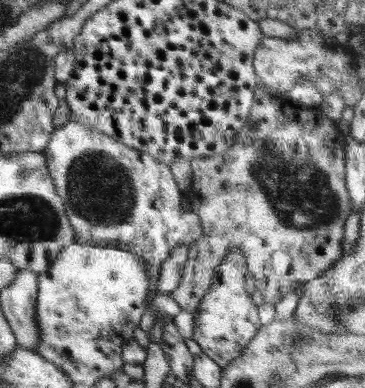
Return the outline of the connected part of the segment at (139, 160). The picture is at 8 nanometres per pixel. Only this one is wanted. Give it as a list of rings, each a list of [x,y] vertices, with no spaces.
[[[75,119],[57,128],[48,149],[43,153],[48,157],[48,171],[55,180],[57,195],[63,199],[68,219],[76,230],[76,242],[109,243],[140,255],[147,263],[151,286],[149,292],[152,293],[147,305],[150,306],[152,299],[157,296],[157,281],[160,281],[162,263],[170,258],[178,245],[190,246],[202,237],[202,223],[194,211],[181,205],[179,189],[175,187],[175,179],[169,167]]]

